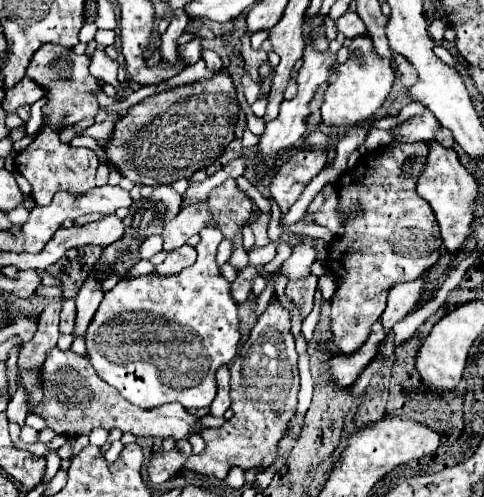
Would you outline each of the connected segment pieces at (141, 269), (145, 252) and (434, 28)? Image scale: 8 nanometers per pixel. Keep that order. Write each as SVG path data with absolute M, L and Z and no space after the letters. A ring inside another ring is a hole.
M138 261L132 269L130 269L130 277L140 277L140 275L148 275L148 273L154 273L156 265L152 265L150 261Z
M161 235L150 236L140 246L140 259L149 260L162 250L163 239ZM154 243L156 243L156 249L154 249Z
M436 19L436 21L432 21L432 25L430 25L430 37L436 41L436 43L440 43L442 39L444 39L444 31L446 31L446 21L444 19Z

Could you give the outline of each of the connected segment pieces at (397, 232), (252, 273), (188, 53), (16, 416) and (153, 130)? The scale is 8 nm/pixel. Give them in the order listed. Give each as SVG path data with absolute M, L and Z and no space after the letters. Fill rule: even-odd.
M398 143L390 153L384 153L382 149L378 149L370 155L364 155L360 159L360 163L352 171L346 171L336 183L338 199L340 199L340 211L350 213L352 205L360 207L360 213L354 219L346 219L346 231L332 241L332 245L328 247L328 259L326 259L328 267L338 275L338 289L332 297L334 343L346 355L356 353L366 343L372 325L384 313L388 291L402 281L412 281L412 279L420 277L440 257L440 251L442 251L440 227L436 223L434 211L428 205L428 201L424 201L416 193L416 179L424 171L426 157L428 157L428 145L426 143ZM410 155L416 155L416 165L412 167L412 171L404 173L402 163Z
M248 265L248 267L244 267L238 273L236 281L232 283L232 295L234 295L236 303L242 303L242 301L248 299L250 291L252 291L252 279L258 277L258 275L262 275L262 271L264 271L264 267L252 267L252 265Z
M194 39L194 41L186 43L186 45L180 45L180 47L178 47L178 55L180 55L184 67L194 65L194 63L200 59L200 51L202 51L200 39Z
M19 374L17 375L16 382L18 391L10 399L10 403L8 403L8 407L6 407L4 413L6 413L6 417L8 417L10 423L18 423L22 427L24 425L24 419L28 415L28 409L26 409L26 395L24 395L24 386L22 385L22 378Z
M228 69L216 71L208 81L196 81L182 87L174 87L164 93L156 93L146 97L138 105L130 107L128 113L116 123L114 137L104 145L108 153L108 161L116 167L124 177L140 185L170 185L178 179L190 177L194 171L212 165L234 139L234 127L238 121L238 101L236 101L236 87Z

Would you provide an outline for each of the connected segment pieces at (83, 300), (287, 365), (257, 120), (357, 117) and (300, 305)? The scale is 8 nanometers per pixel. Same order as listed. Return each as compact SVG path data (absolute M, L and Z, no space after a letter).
M88 279L80 291L78 291L78 297L76 297L76 325L74 325L74 337L84 337L98 305L102 303L102 297L104 293L100 291L100 285L94 283L96 279Z
M274 291L268 307L252 327L248 341L240 347L240 355L230 363L230 399L234 417L218 429L200 431L206 449L200 455L190 455L184 467L216 479L224 479L232 465L242 469L254 469L258 465L270 467L278 455L278 439L284 435L298 403L296 395L300 389L300 377L296 361L298 353L290 333L288 311Z
M253 113L247 115L247 127L255 135L260 136L265 130L263 118L255 116Z
M370 37L352 39L348 49L350 49L350 57L344 65L338 65L340 75L332 85L326 87L324 105L320 109L324 125L344 129L344 131L368 123L386 101L390 87L394 83L394 69L386 59L380 59L376 55Z
M310 275L308 279L296 281L292 287L286 287L286 297L290 299L292 309L298 311L298 315L300 315L302 319L306 319L306 315L312 311L316 283L318 283L316 275Z

